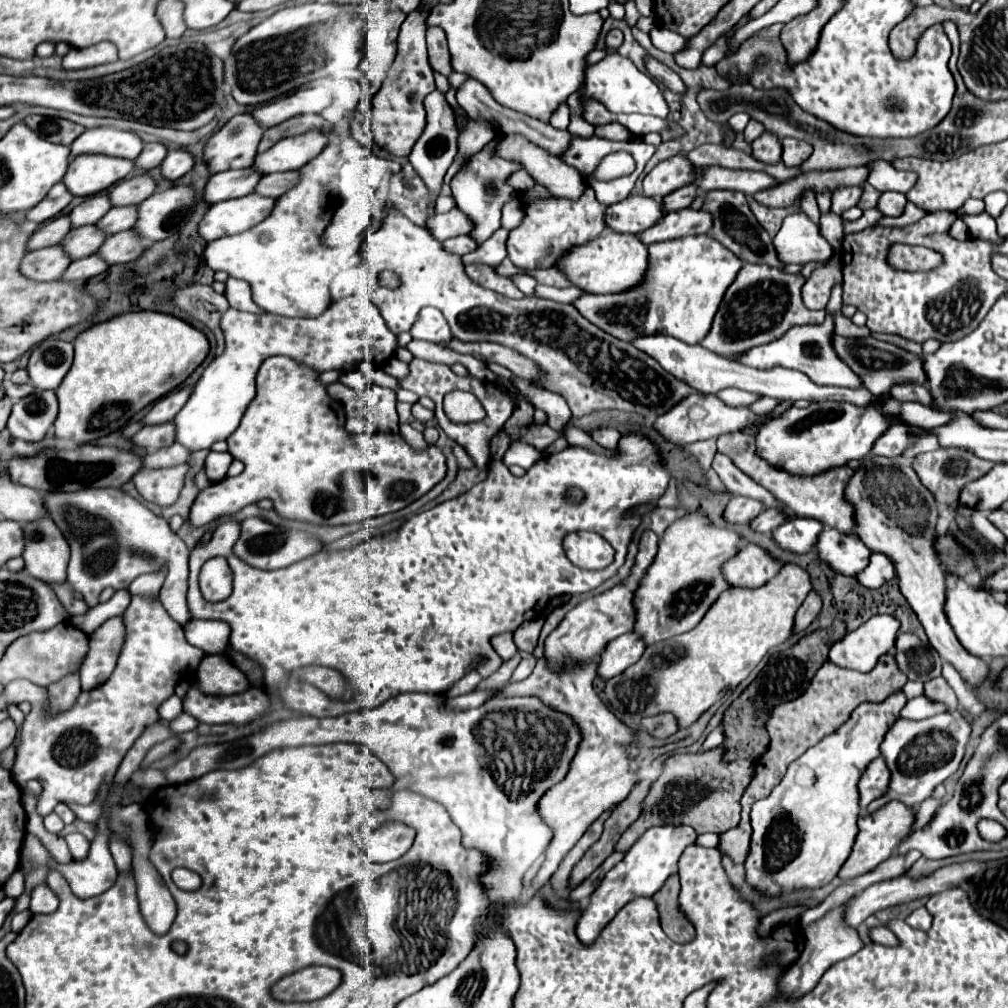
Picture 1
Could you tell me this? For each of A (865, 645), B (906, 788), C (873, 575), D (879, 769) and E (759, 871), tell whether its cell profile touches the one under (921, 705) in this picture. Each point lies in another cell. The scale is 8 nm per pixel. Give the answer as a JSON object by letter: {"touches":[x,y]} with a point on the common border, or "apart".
{"A":"apart","B":{"touches":[925,717]},"C":"apart","D":"apart","E":{"touches":[902,708]}}

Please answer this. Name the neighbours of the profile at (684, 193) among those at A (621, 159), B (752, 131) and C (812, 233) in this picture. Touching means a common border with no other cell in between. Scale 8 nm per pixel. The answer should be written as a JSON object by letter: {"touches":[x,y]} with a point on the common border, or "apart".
{"A":"apart","B":"apart","C":"apart"}

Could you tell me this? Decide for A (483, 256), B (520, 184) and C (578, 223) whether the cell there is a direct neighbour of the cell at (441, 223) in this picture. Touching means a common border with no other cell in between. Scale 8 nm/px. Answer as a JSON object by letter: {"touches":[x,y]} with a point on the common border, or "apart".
{"A":"apart","B":"apart","C":"apart"}

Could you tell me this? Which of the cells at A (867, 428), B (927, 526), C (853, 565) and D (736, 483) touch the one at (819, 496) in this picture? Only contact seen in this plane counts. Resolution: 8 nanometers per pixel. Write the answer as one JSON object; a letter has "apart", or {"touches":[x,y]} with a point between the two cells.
{"A":{"touches":[788,470]},"B":{"touches":[849,502]},"C":{"touches":[837,529]},"D":{"touches":[749,476]}}

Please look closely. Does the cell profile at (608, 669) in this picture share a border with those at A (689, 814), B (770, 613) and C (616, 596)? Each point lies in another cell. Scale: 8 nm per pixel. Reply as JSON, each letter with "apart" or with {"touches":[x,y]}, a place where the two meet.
{"A":"apart","B":{"touches":[629,665]},"C":{"touches":[612,640]}}

